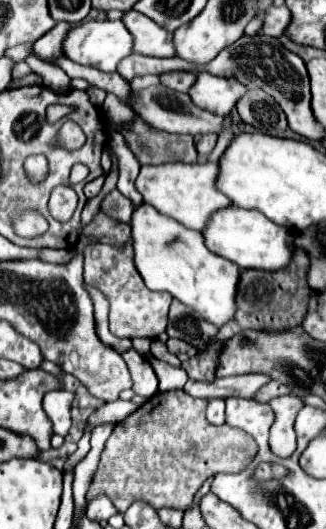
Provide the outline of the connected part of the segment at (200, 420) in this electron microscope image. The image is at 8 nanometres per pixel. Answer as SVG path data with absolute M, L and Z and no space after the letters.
M183 390L159 392L125 420L117 422L105 444L87 500L97 494L107 494L119 512L125 512L129 504L137 500L151 504L155 510L185 510L191 506L197 488L209 474L245 470L255 458L255 440L229 424L209 424L205 408L207 400L191 398Z

